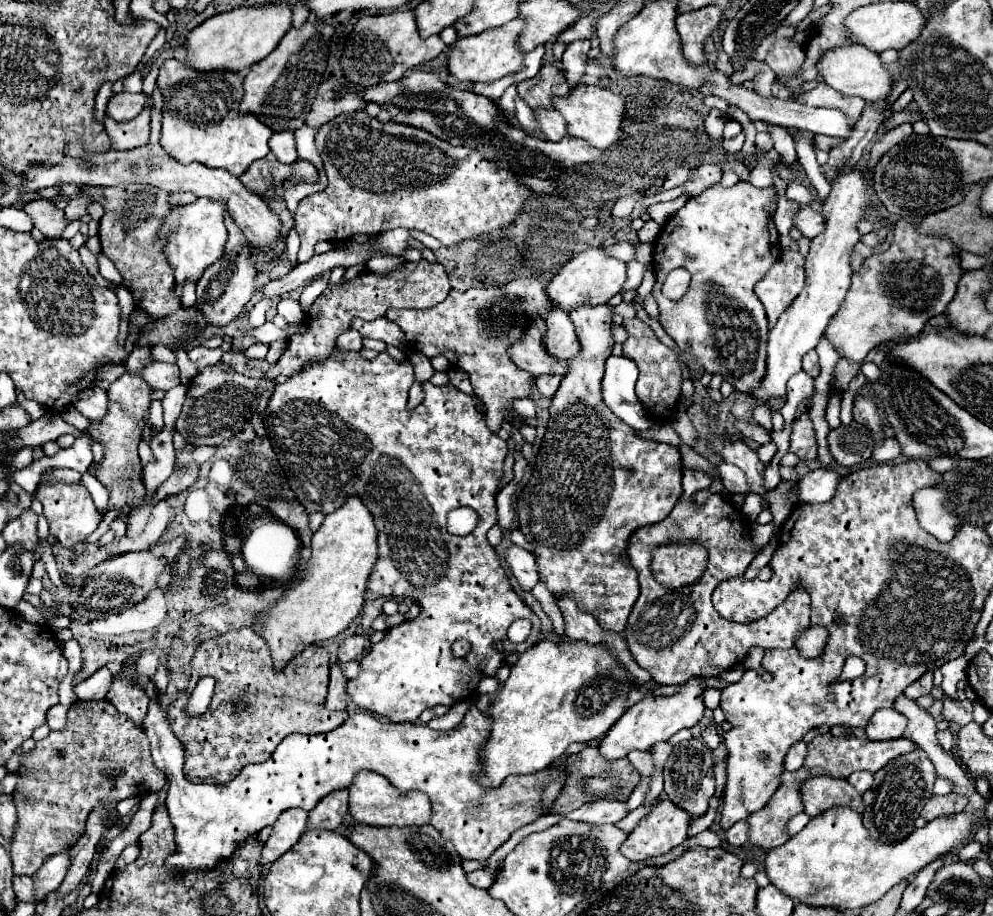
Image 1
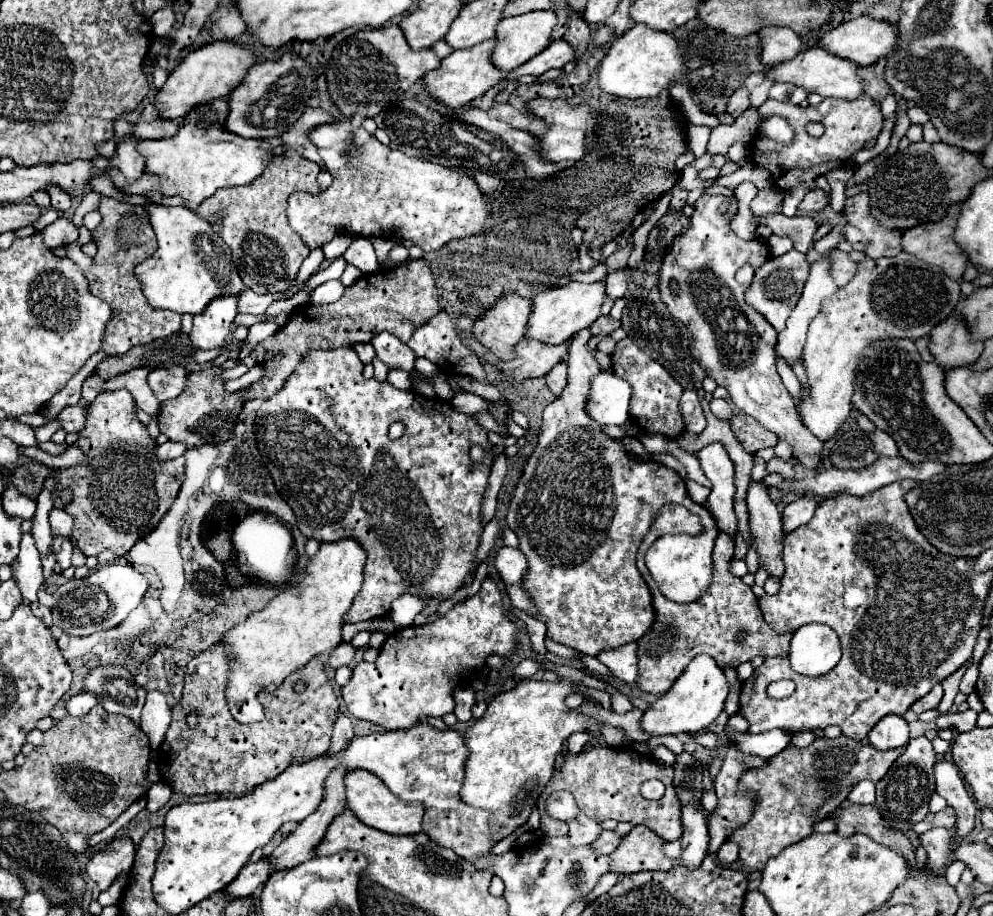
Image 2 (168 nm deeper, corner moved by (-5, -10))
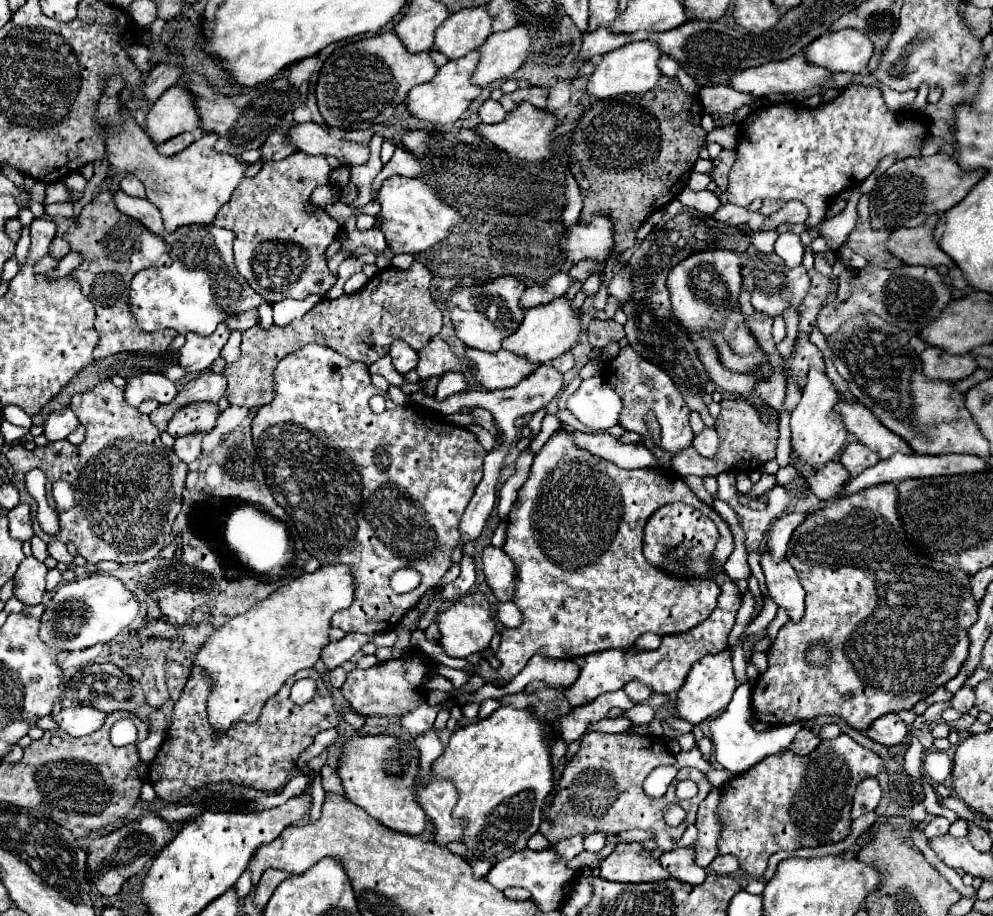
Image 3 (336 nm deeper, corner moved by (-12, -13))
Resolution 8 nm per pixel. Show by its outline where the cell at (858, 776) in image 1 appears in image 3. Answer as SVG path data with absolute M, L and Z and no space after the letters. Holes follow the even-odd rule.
M866 778L858 784L856 794L854 794L854 804L852 804L852 820L858 816L864 816L868 812L874 812L878 802L882 798L882 790L876 782L876 778Z

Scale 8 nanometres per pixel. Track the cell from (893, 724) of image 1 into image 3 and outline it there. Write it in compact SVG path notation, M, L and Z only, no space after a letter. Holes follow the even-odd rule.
M888 714L888 716L880 716L880 720L876 720L876 724L872 724L872 728L868 728L866 736L882 746L896 746L902 744L904 738L908 734L906 724L898 718L898 714Z

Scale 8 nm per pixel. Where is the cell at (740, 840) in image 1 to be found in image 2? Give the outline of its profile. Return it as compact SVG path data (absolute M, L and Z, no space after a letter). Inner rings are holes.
M725 841L725 843L721 845L721 849L717 851L717 859L719 859L719 863L723 863L723 865L731 865L733 861L737 861L737 857L739 857L739 847L737 847L737 843L733 843L733 841Z

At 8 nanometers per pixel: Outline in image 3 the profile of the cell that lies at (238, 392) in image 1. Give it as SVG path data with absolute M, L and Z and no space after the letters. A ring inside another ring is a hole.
M192 402L192 404L180 408L172 416L166 432L174 438L180 438L186 434L198 434L198 432L206 434L206 432L214 430L218 416L220 416L218 404L214 404L214 402Z

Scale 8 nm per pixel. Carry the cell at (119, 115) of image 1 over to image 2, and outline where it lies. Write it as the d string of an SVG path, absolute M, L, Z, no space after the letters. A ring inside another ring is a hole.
M155 119L151 123L139 121L133 125L133 135L137 139L167 139L177 135L179 123L177 121L167 121L167 119Z

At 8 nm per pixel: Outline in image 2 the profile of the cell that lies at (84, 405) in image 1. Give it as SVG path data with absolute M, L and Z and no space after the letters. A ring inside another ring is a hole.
M75 405L75 407L65 407L59 415L57 421L61 423L61 427L67 433L77 433L83 429L85 425L85 407L83 405Z

